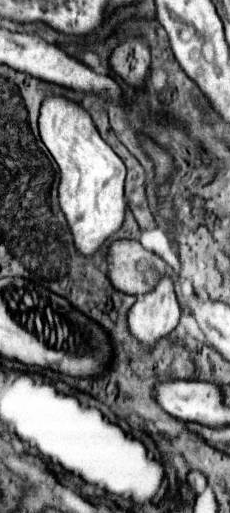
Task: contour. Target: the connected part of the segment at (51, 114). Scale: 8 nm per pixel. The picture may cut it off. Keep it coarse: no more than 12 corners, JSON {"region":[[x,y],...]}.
{"region":[[64,96],[40,106],[80,254],[124,222],[124,162]]}

